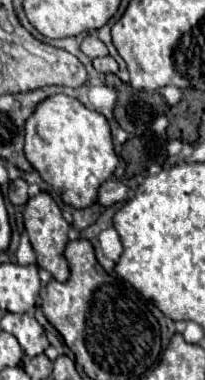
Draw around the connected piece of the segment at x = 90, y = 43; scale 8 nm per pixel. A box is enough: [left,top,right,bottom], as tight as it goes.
[81,34,107,58]

